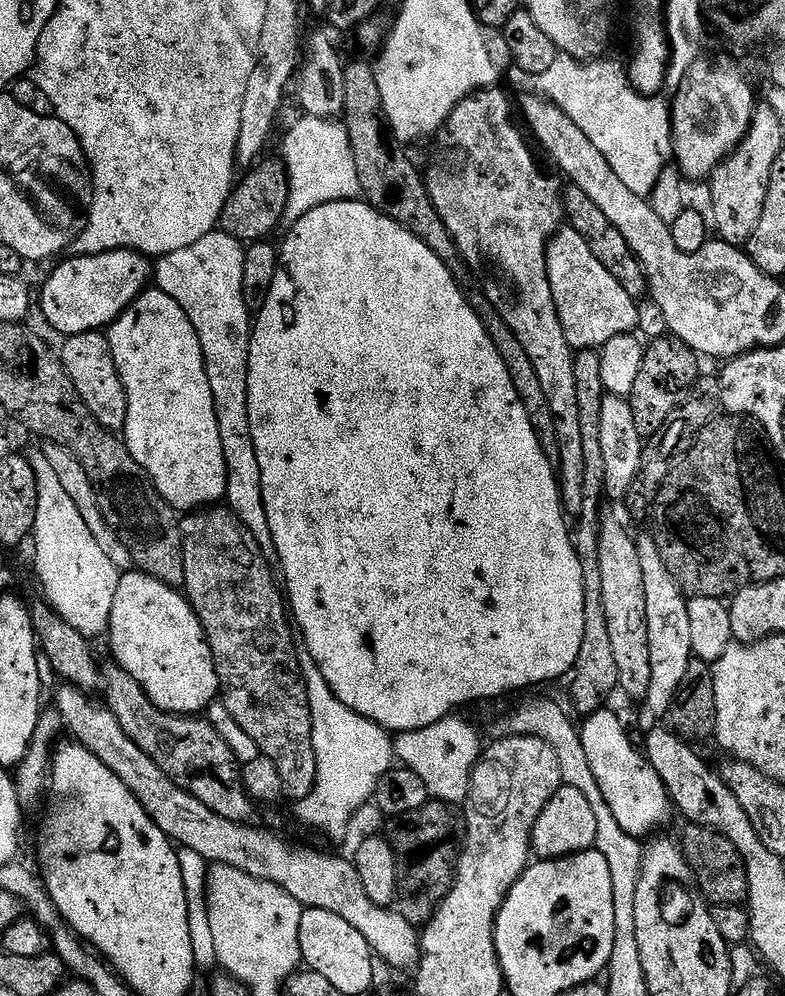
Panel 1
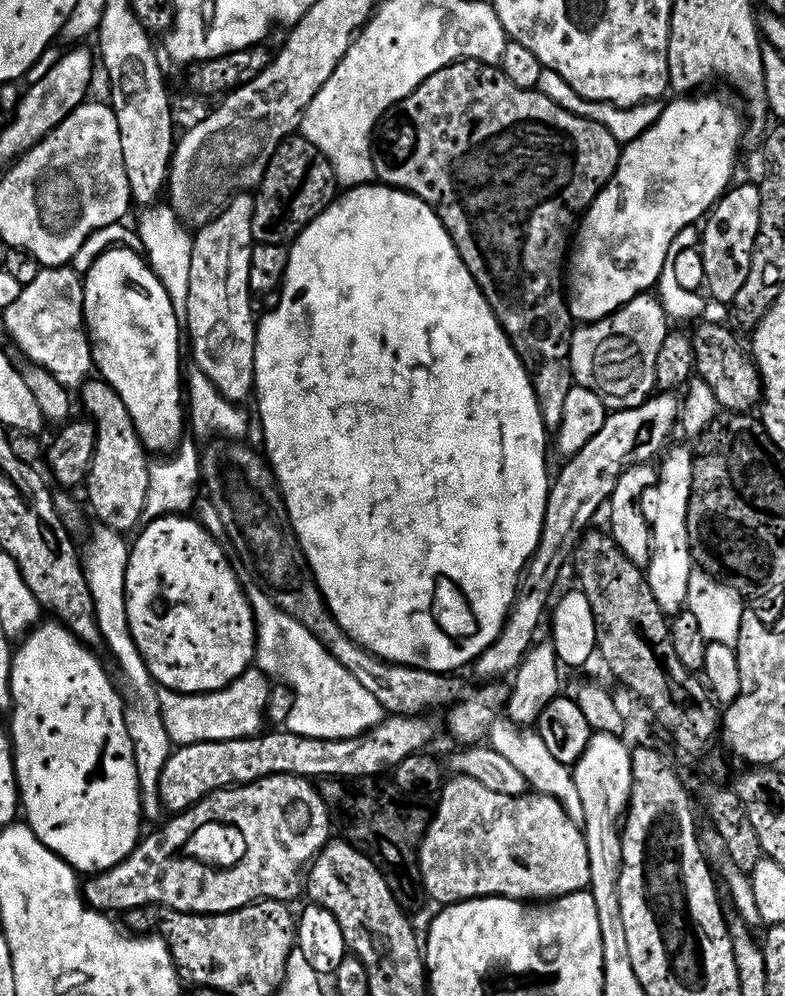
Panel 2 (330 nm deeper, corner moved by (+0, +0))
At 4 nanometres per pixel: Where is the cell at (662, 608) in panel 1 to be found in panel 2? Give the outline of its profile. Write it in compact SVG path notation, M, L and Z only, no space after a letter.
M689 448L667 449L664 465L659 465L656 484L642 494L640 512L652 531L652 553L646 565L650 590L654 590L654 602L671 618L685 611L690 590L690 574L694 570L690 534L688 533L688 511L694 486L694 452Z

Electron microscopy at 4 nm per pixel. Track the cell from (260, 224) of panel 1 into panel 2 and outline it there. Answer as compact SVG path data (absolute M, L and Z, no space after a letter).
M302 134L288 137L282 146L278 146L274 158L270 158L270 166L255 193L253 241L256 244L291 245L337 196L334 166L330 166L326 154L322 154L322 150Z

